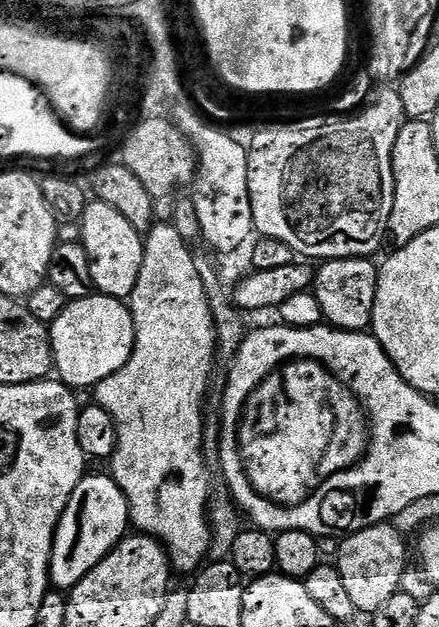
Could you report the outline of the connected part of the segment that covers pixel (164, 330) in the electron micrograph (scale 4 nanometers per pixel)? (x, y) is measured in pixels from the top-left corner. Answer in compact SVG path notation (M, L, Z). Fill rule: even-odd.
M157 224L152 227L144 238L144 259L142 260L142 272L138 274L138 284L134 288L130 299L130 309L132 311L132 319L136 325L136 343L134 344L134 352L130 356L130 360L122 368L118 368L118 372L114 372L114 376L106 376L106 380L102 380L94 387L95 405L106 408L106 412L110 412L110 416L116 425L116 451L112 453L110 459L111 477L115 478L117 484L122 488L122 492L128 501L128 517L131 525L135 527L139 533L147 534L159 540L168 551L169 563L177 575L193 573L192 566L201 567L207 556L208 550L214 546L214 530L210 525L210 514L208 518L208 510L204 505L208 502L208 493L212 490L212 478L208 475L208 466L204 463L204 401L208 398L208 385L212 382L212 369L216 366L216 354L218 355L218 331L216 329L216 321L212 315L212 305L208 303L208 293L204 287L202 276L196 267L196 254L191 250L192 246L187 238L180 235L178 228L173 224Z

